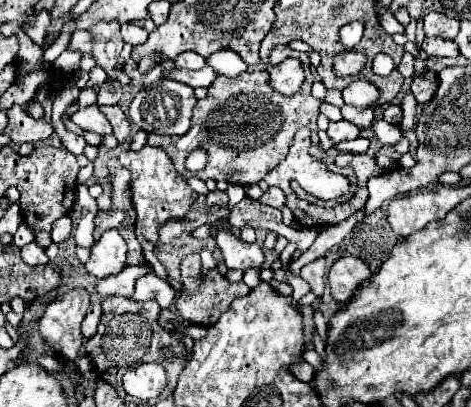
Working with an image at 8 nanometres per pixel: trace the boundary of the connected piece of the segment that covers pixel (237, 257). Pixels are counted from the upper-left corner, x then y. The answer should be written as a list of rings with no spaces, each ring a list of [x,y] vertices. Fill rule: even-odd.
[[[218,230],[216,244],[224,254],[224,264],[228,270],[232,270],[232,268],[246,270],[252,266],[262,266],[262,262],[264,262],[262,248],[256,242],[248,244],[248,242],[236,238],[230,230]]]

